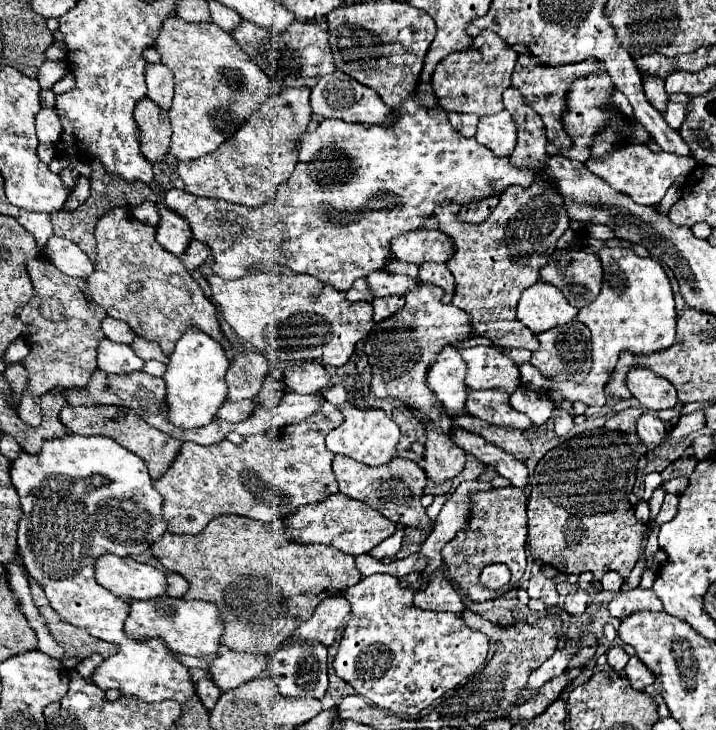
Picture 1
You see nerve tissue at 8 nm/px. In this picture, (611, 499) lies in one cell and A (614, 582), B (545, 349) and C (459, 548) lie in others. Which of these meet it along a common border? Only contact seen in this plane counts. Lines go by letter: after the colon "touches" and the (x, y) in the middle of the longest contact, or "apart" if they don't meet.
A: touches (615, 572)
B: apart
C: touches (526, 522)

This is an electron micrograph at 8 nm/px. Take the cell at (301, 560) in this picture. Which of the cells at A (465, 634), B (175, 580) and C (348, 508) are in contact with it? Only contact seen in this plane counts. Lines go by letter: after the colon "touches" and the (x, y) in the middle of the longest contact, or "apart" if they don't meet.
A: touches (352, 584)
B: touches (183, 578)
C: touches (314, 543)

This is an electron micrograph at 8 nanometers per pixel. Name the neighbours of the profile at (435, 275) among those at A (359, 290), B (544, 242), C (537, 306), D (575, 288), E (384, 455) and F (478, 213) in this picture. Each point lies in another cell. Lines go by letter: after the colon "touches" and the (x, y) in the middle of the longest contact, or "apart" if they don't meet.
A: apart
B: touches (452, 275)
C: apart
D: apart
E: apart
F: apart

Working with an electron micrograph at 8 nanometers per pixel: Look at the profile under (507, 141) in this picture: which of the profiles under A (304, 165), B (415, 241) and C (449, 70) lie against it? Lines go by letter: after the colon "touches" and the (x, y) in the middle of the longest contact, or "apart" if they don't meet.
A: touches (490, 150)
B: apart
C: touches (491, 114)

